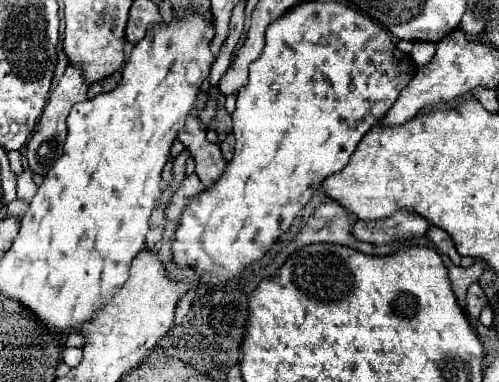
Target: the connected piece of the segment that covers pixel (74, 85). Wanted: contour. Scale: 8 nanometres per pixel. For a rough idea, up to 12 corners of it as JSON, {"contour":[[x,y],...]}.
{"contour":[[67,66],[25,154],[45,176],[63,154],[67,114],[87,100],[83,68]]}

